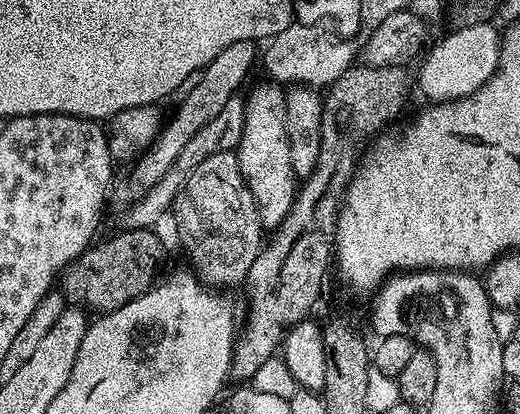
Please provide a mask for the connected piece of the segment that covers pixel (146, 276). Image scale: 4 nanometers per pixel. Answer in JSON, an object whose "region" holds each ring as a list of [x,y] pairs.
{"region":[[[127,227],[124,230],[108,241],[92,244],[63,268],[57,277],[57,292],[63,296],[64,302],[88,310],[99,309],[95,311],[100,314],[111,313],[151,287],[156,280],[155,268],[159,265],[159,241],[151,229]]]}

